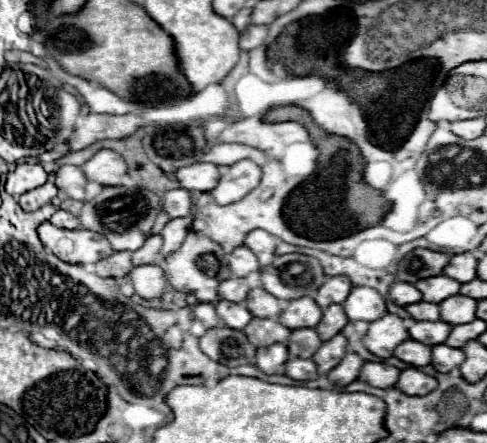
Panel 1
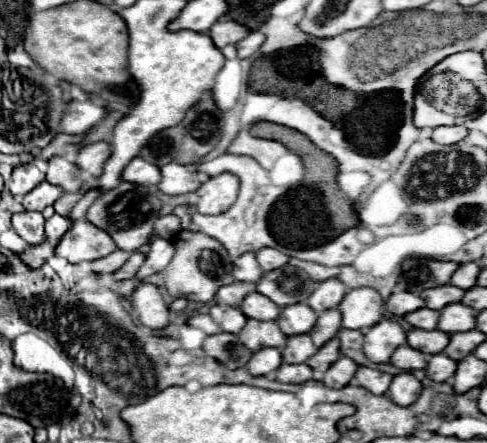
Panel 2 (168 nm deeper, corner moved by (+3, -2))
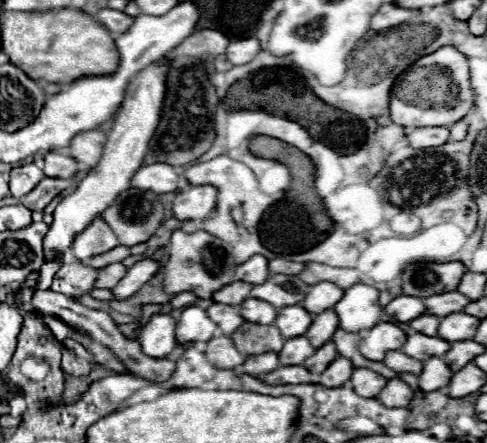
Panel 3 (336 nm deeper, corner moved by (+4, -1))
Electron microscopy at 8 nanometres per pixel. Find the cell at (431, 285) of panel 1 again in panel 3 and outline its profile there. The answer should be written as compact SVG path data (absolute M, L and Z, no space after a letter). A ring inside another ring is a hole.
M446 291L446 293L438 293L438 295L430 295L424 299L426 305L426 313L430 315L438 315L438 317L446 317L454 311L462 311L464 305L470 299L458 291Z

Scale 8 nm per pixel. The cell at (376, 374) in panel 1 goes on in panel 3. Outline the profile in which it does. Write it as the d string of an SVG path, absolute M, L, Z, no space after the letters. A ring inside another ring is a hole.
M354 369L352 377L350 377L350 385L352 389L360 395L360 397L378 397L378 393L384 389L388 379L384 379L380 373L372 371L372 369Z

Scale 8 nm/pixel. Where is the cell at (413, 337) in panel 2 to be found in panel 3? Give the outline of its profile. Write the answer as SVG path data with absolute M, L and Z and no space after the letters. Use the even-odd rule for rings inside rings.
M412 333L408 335L408 341L404 343L402 351L414 359L420 359L420 361L426 361L430 359L432 355L444 355L448 351L450 343L440 339L440 337L430 337L430 335L424 335L424 333Z

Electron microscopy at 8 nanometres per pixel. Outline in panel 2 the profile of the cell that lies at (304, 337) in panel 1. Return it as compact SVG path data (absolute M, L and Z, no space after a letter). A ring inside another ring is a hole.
M309 334L291 336L287 340L285 350L283 350L283 362L287 362L287 364L301 364L309 356L313 356L313 352L317 352L317 348L315 348L315 344L313 344Z

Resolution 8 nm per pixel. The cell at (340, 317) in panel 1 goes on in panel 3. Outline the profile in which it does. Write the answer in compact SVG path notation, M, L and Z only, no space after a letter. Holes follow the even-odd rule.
M328 309L328 311L322 311L314 317L310 329L306 331L306 337L310 339L312 347L318 349L322 347L326 341L332 339L332 335L336 333L338 329L338 315L334 309Z

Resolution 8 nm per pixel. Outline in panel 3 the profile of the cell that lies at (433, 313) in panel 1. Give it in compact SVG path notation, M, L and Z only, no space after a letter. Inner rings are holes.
M424 313L424 315L410 321L410 327L418 333L424 333L424 335L436 335L438 325L440 325L440 317L430 315L430 313Z

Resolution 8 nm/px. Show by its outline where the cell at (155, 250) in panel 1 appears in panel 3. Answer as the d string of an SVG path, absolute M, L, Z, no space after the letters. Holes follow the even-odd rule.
M112 263L104 269L100 269L100 277L96 281L96 287L106 287L106 289L112 289L116 287L116 283L126 275L128 267L124 263Z

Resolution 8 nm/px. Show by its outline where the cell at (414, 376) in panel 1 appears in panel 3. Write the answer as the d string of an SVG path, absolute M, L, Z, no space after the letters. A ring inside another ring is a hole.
M394 377L386 383L386 387L380 391L378 399L386 405L386 407L406 407L412 399L414 391L400 379L400 377Z

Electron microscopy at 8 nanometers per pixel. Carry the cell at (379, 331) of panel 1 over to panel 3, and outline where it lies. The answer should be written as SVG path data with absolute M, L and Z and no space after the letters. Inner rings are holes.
M380 321L378 325L374 325L364 333L364 339L360 343L360 353L366 359L382 361L386 351L402 349L404 341L406 341L406 333L396 323Z

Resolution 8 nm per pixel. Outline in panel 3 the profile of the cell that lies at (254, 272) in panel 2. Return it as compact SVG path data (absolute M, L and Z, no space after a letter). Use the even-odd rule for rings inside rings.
M252 255L248 261L244 261L242 265L236 267L236 279L258 285L264 283L264 279L268 279L270 271L268 271L268 259L264 255Z

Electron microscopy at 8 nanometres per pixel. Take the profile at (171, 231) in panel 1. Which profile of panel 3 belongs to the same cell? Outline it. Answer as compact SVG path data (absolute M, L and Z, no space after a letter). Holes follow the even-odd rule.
M142 257L136 265L132 265L128 269L128 273L124 275L124 279L112 289L116 299L126 299L130 295L134 295L144 283L148 283L156 271L160 269L160 261L156 261L154 257Z

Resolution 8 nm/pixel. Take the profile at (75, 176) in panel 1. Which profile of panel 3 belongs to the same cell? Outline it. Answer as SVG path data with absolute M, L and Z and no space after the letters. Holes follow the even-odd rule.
M48 151L46 153L46 165L44 165L44 173L48 177L60 177L60 179L72 179L78 173L78 163L68 157L68 155L60 155L56 151Z

